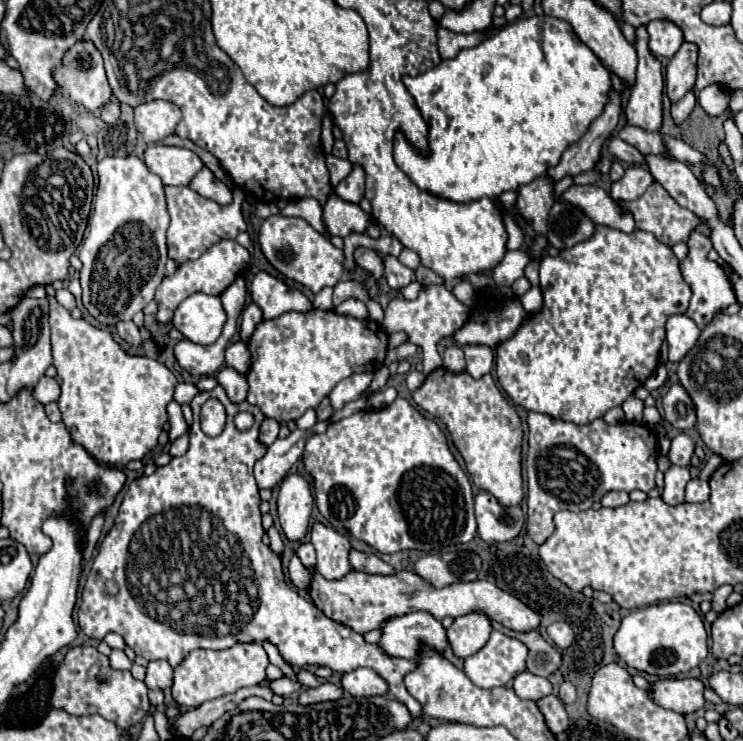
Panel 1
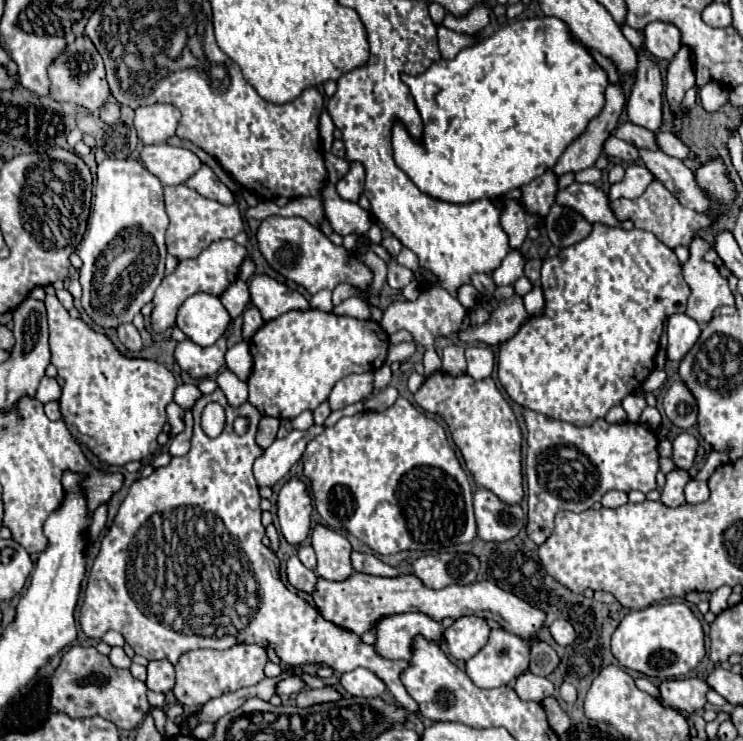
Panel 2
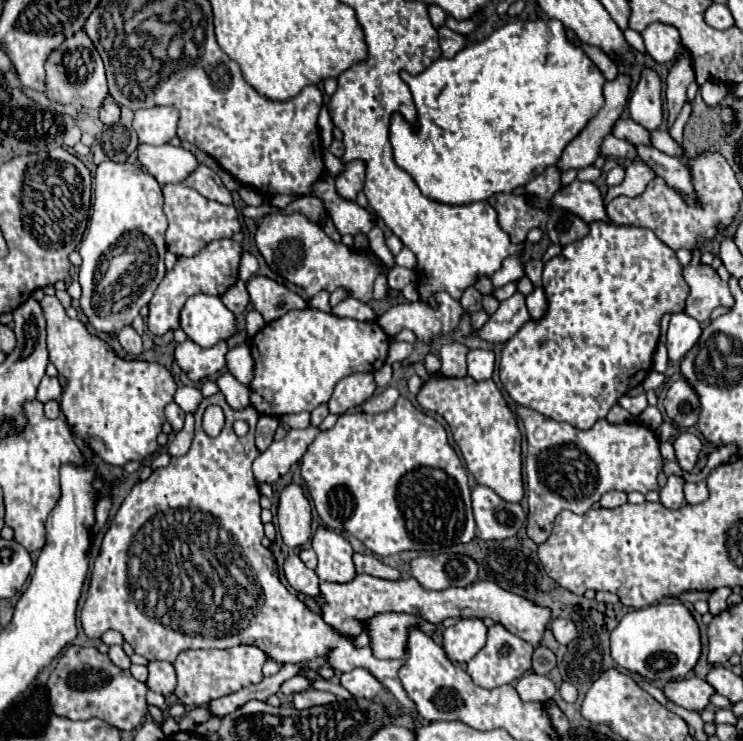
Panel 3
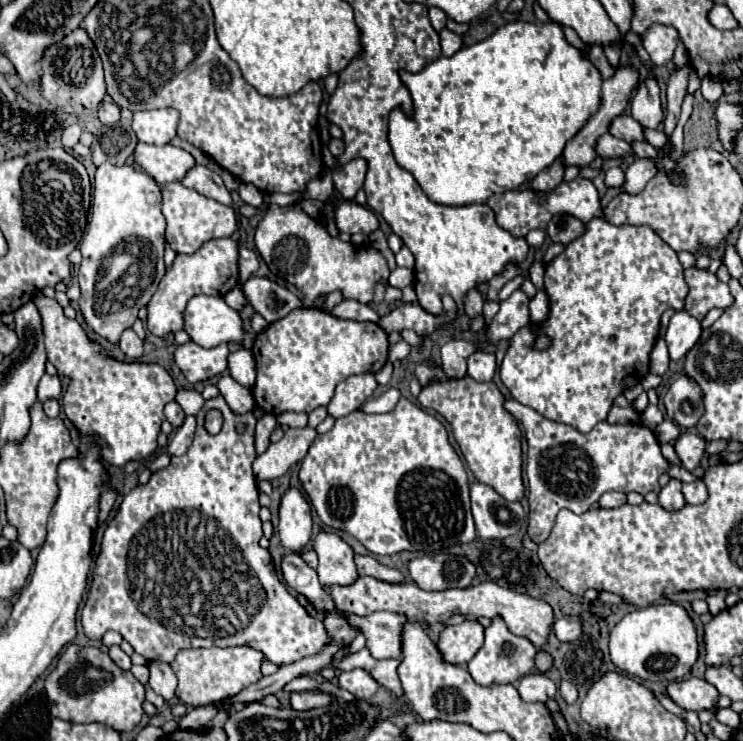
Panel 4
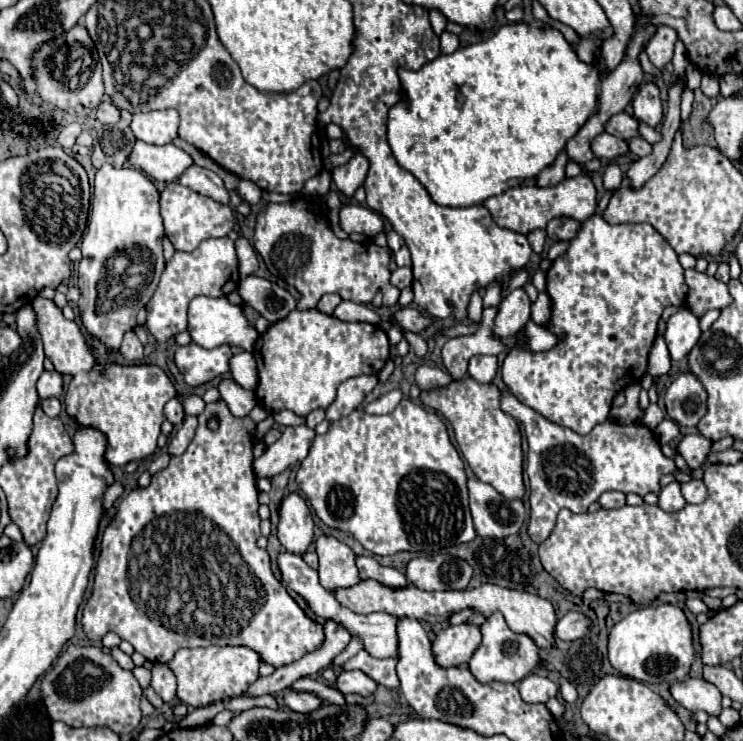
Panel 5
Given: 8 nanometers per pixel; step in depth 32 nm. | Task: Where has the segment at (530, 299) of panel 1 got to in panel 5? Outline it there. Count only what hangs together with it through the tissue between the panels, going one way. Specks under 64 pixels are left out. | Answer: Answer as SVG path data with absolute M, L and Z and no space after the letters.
M540 292L536 302L532 302L532 320L536 324L546 324L550 320L550 296Z

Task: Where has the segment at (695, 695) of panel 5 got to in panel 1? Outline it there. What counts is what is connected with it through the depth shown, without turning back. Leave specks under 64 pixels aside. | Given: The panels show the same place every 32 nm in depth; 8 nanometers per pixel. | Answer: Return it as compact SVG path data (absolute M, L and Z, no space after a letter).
M666 678L650 682L648 696L662 708L688 716L704 706L702 692L704 684L698 678Z

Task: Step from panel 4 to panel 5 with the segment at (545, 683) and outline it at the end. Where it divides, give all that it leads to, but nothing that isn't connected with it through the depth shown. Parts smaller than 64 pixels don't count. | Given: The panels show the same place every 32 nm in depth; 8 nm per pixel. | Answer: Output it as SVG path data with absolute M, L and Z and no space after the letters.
M528 674L524 680L520 680L518 690L520 690L520 696L522 696L524 702L534 702L534 704L542 702L542 704L546 704L548 698L556 696L558 686L546 676Z

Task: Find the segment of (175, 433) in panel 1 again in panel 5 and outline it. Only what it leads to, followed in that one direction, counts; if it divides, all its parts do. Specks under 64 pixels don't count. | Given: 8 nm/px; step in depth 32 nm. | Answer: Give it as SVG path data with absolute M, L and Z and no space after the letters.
M172 398L172 400L164 406L164 416L166 416L166 420L168 420L170 424L180 426L180 424L182 424L182 420L184 420L184 410L182 410L182 404L180 404L176 398Z

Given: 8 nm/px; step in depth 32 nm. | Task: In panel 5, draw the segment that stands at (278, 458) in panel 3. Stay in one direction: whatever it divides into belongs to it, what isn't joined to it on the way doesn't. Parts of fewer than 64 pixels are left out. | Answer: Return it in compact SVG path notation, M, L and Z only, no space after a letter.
M296 426L286 428L274 444L266 448L266 452L254 460L254 474L258 478L274 478L282 474L288 466L296 464L298 460L304 460L308 454L308 448L314 440L316 432L308 426Z

